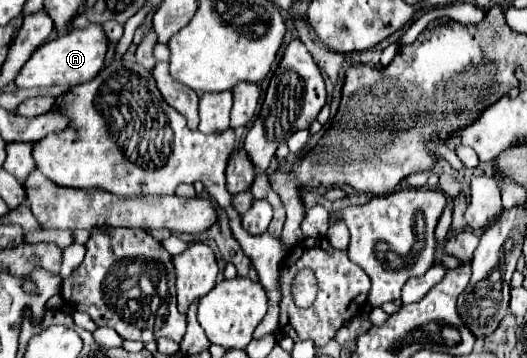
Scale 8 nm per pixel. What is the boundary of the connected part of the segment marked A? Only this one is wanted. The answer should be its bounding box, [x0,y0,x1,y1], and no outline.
[16,23,108,89]

